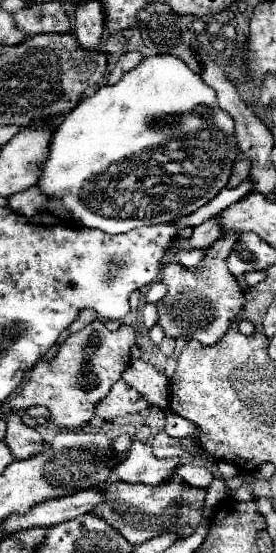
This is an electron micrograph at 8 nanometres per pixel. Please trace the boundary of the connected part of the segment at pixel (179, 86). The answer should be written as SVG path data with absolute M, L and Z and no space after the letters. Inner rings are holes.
M171 55L143 57L137 67L119 79L119 83L103 85L65 115L63 123L55 129L51 153L43 163L41 181L37 185L47 197L61 199L79 225L99 227L111 235L127 233L143 225L173 223L209 203L215 193L227 185L239 153L233 125L229 113L217 105L215 91L205 85L203 79L183 63L183 59ZM133 159L143 161L143 169L135 167L131 163ZM127 169L137 169L141 179L151 179L159 173L159 185L111 187L109 183L117 177L115 171Z

